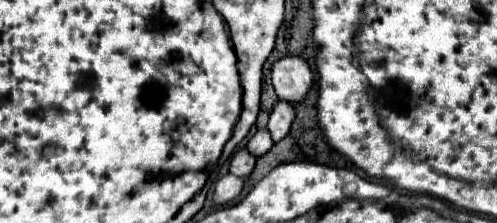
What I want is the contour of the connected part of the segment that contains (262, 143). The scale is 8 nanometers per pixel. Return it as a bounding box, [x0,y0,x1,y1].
[246,130,274,158]

